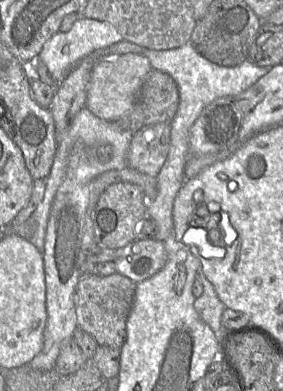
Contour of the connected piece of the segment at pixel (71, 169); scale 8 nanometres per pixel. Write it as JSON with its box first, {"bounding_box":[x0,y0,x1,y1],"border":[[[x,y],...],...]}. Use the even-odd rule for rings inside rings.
{"bounding_box":[29,107,134,254],"border":[[[83,107],[74,117],[66,133],[61,135],[57,144],[53,164],[50,173],[45,179],[44,197],[29,219],[36,223],[36,229],[30,241],[43,254],[45,235],[51,205],[57,189],[68,176],[79,183],[90,183],[95,177],[109,170],[119,170],[127,166],[127,156],[134,133],[123,129],[114,121],[106,121],[95,116],[87,107]],[[101,145],[111,146],[109,160],[101,160],[98,156],[98,148]]]}

